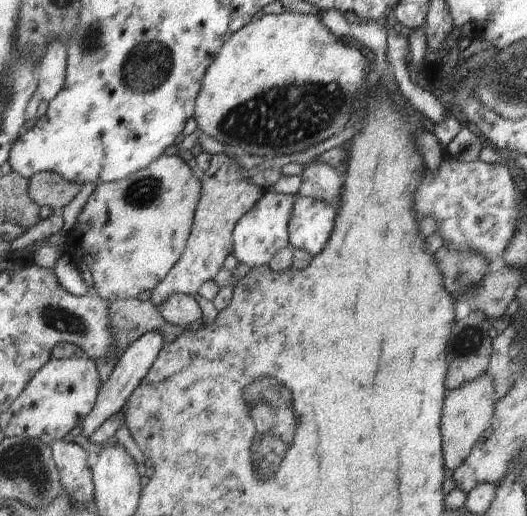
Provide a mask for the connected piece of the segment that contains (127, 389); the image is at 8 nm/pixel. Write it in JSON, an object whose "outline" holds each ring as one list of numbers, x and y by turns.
{"outline":[[153,331,142,336,134,342,128,351,119,359,116,369,112,372,111,378,102,385,99,399,92,413,81,424,81,434,88,440,118,412,121,412,128,403,130,396,140,387,144,378,150,373,154,362,165,346,162,332]]}

